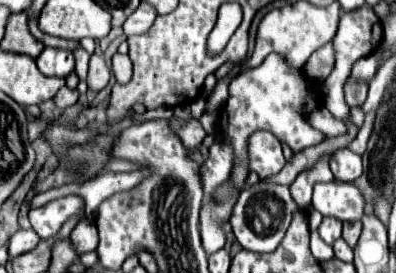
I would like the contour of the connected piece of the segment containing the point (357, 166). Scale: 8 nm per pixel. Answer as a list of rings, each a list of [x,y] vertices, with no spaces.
[[[341,148],[331,158],[331,172],[335,180],[351,182],[361,174],[361,156],[353,154],[349,148]]]

